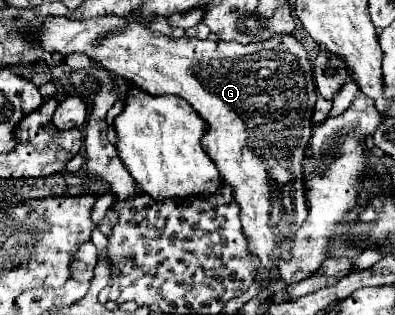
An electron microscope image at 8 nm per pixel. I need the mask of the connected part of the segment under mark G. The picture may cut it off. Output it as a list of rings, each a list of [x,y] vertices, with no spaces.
[[[46,16],[38,30],[32,32],[32,40],[38,48],[50,54],[56,52],[64,58],[72,52],[86,54],[116,78],[128,80],[146,94],[174,94],[190,102],[208,124],[208,132],[202,142],[204,150],[216,164],[222,182],[232,186],[234,202],[240,206],[242,232],[248,240],[248,252],[260,258],[260,268],[270,270],[278,268],[278,260],[292,258],[292,238],[308,216],[302,158],[304,148],[312,138],[312,112],[318,96],[308,54],[294,36],[274,36],[264,42],[242,46],[236,42],[212,42],[188,36],[168,38],[134,20],[128,20],[126,16],[98,16],[80,22]]]

